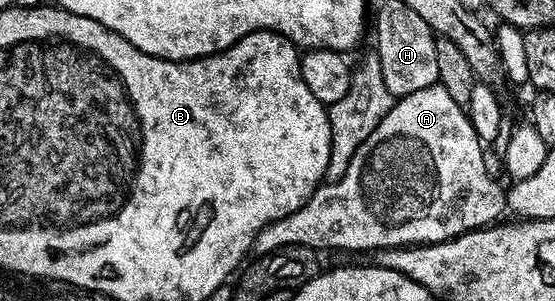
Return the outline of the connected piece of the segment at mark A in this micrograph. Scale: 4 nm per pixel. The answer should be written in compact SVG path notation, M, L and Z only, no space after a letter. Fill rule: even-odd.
M438 84L419 88L419 92L411 92L398 97L387 112L387 116L383 116L383 120L379 120L377 127L355 148L355 156L351 156L343 176L337 182L318 186L317 191L309 197L307 204L303 204L301 210L296 210L293 214L283 216L269 226L263 227L253 242L252 253L257 256L271 254L284 246L311 246L318 252L324 252L324 250L366 250L366 252L372 252L378 248L404 248L414 244L448 242L449 239L458 238L469 230L479 230L494 225L500 219L497 217L503 212L506 213L506 191L502 187L497 187L499 185L498 179L489 176L486 169L483 168L483 154L483 143L478 138L473 125L469 123L466 107L455 104L455 100L451 100L451 92L447 92L447 88Z

